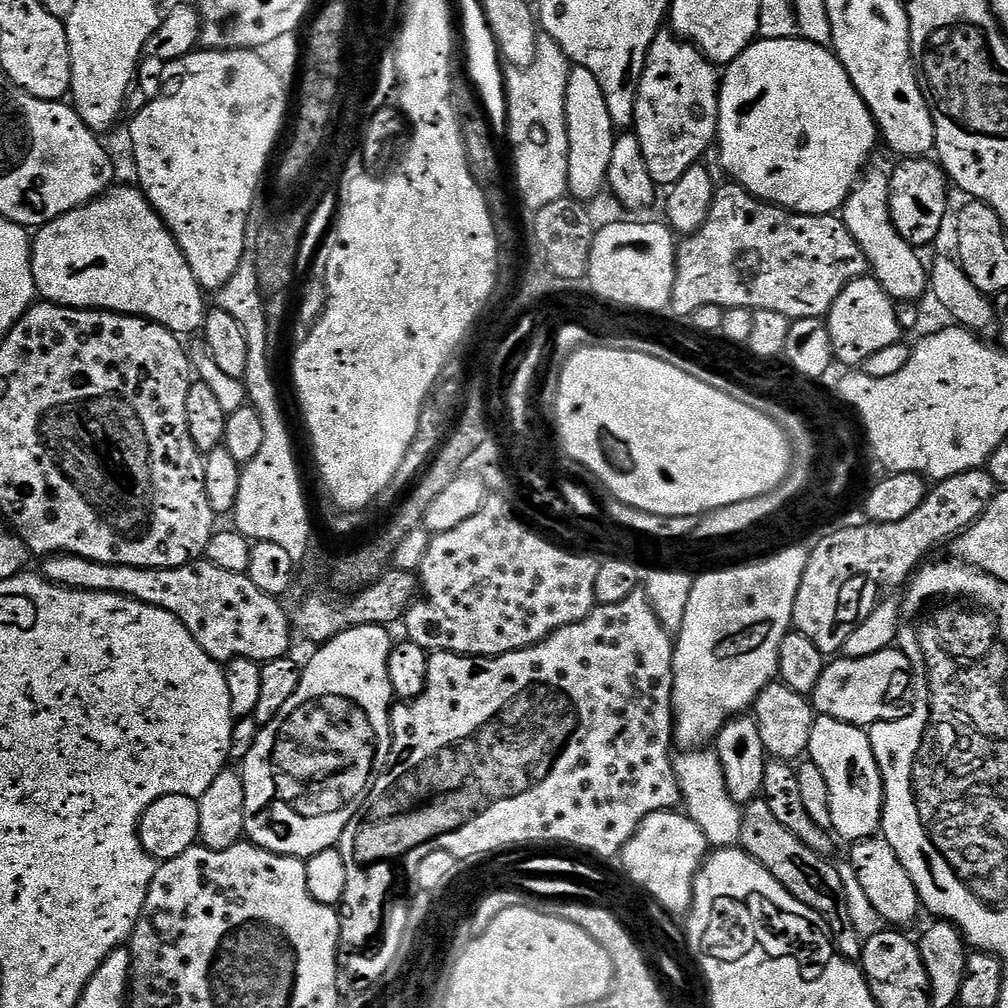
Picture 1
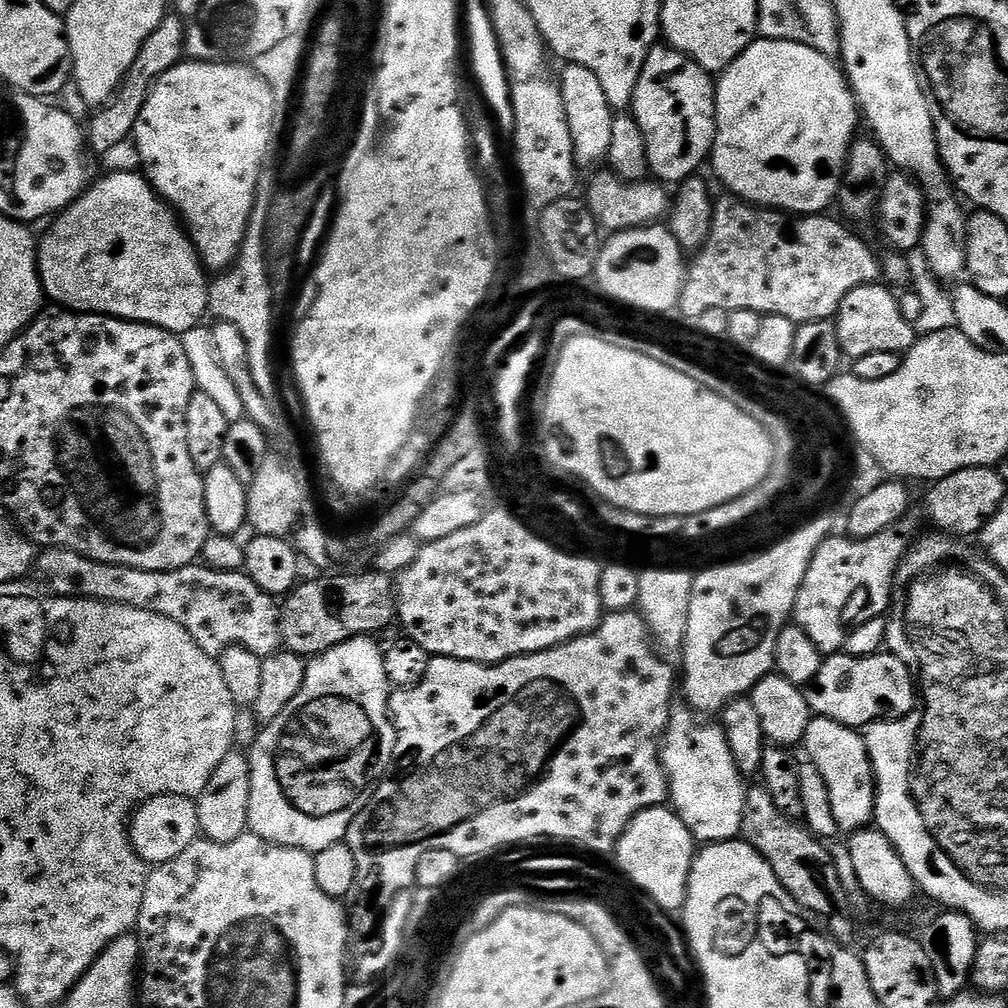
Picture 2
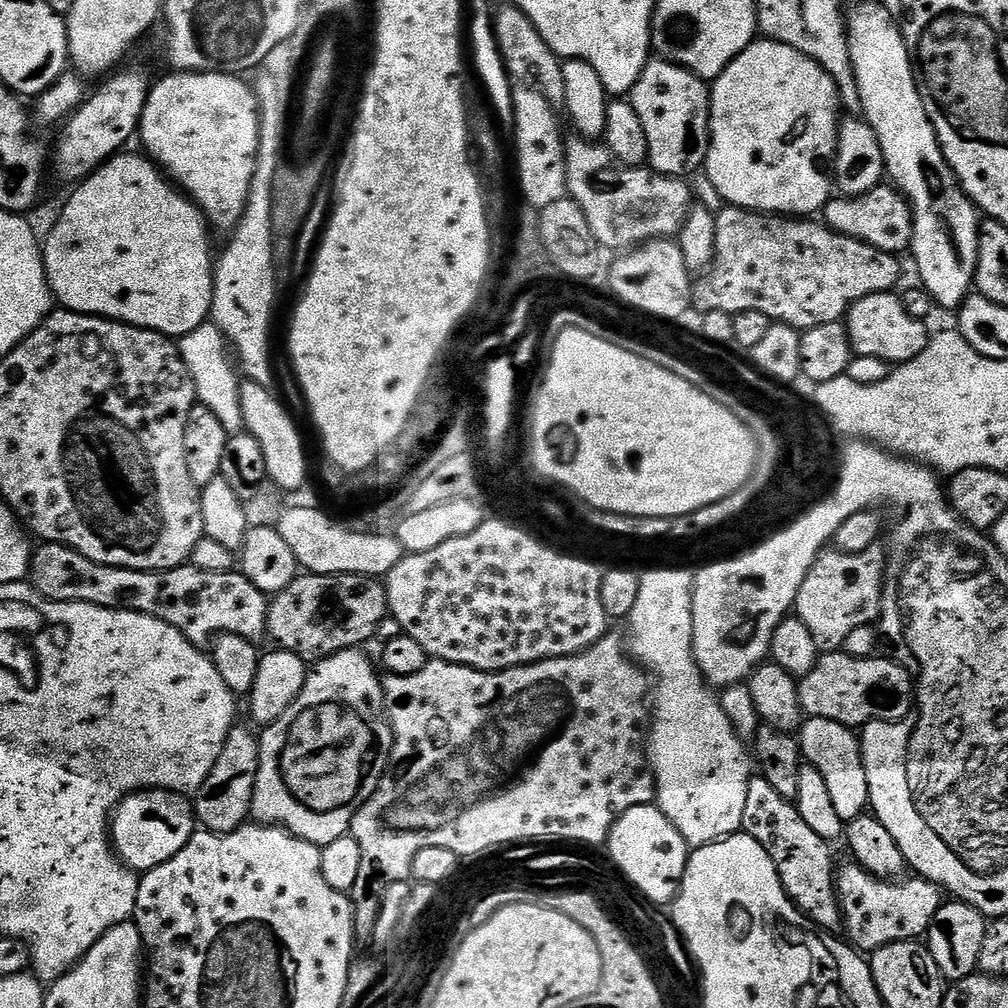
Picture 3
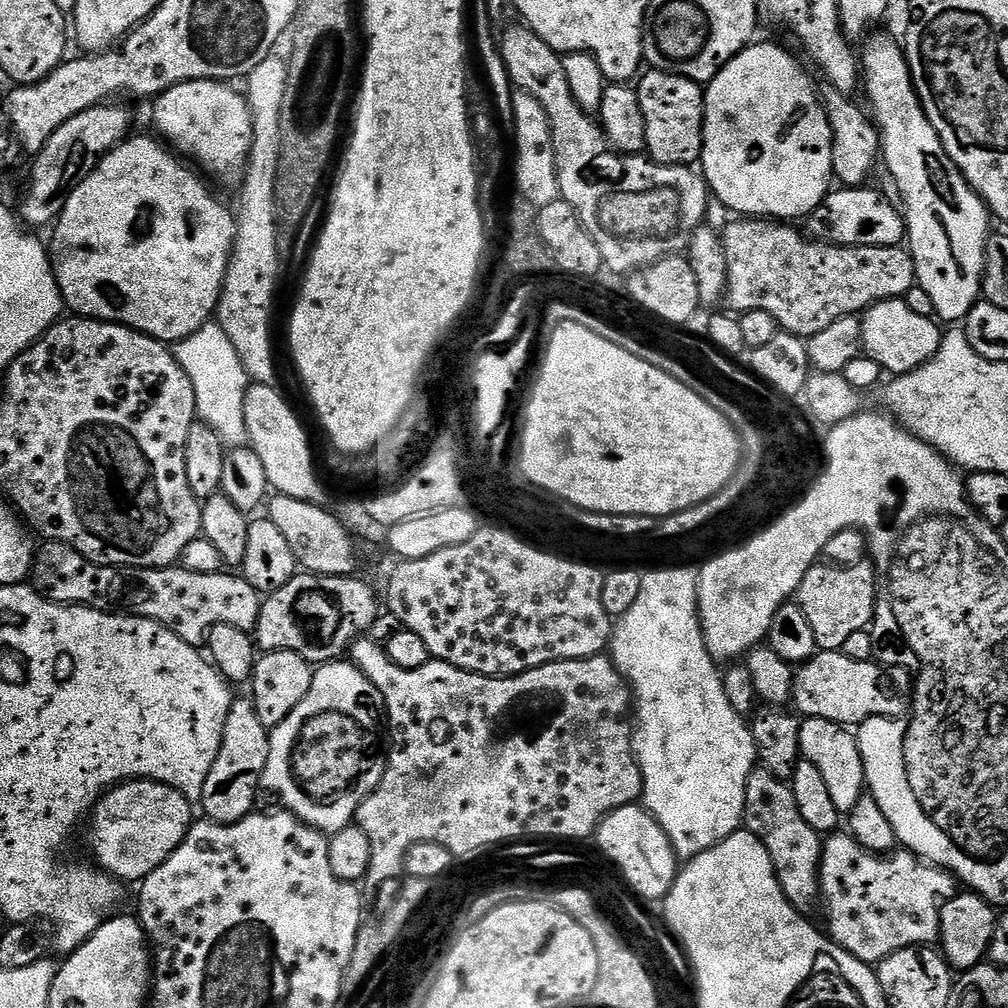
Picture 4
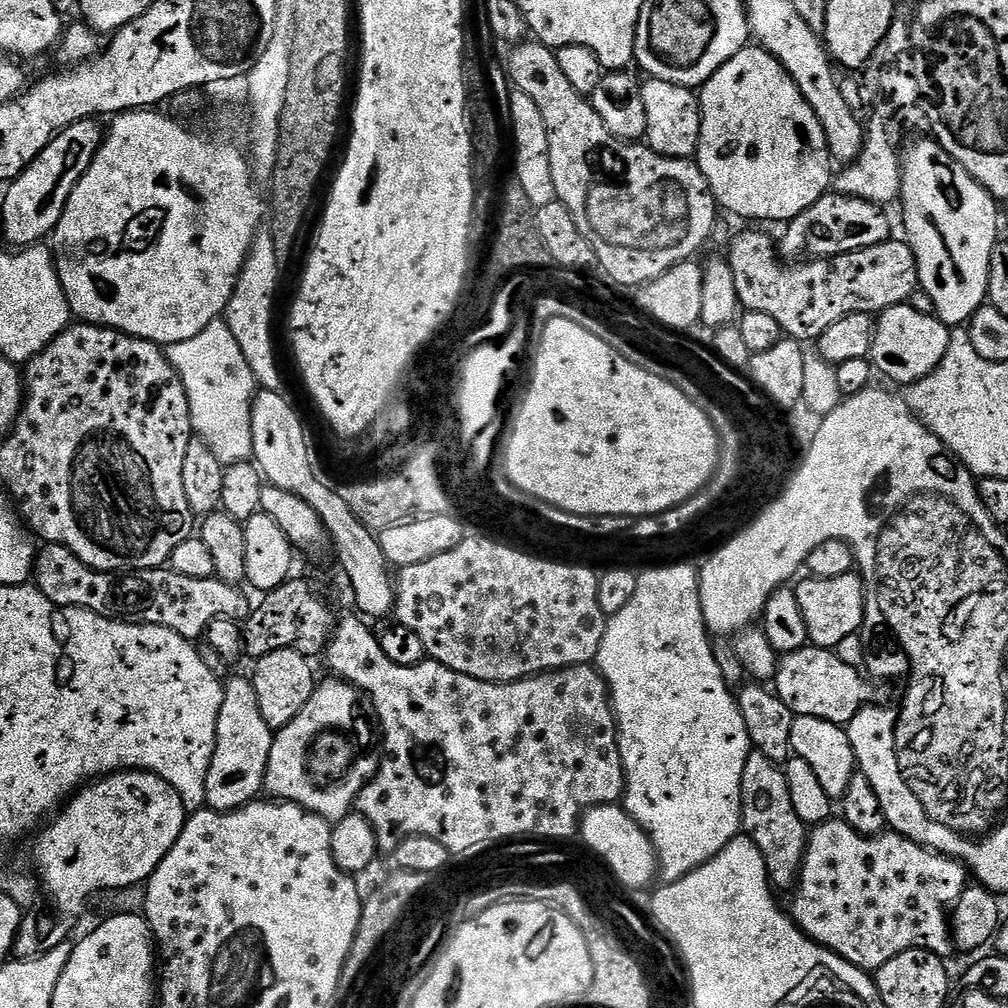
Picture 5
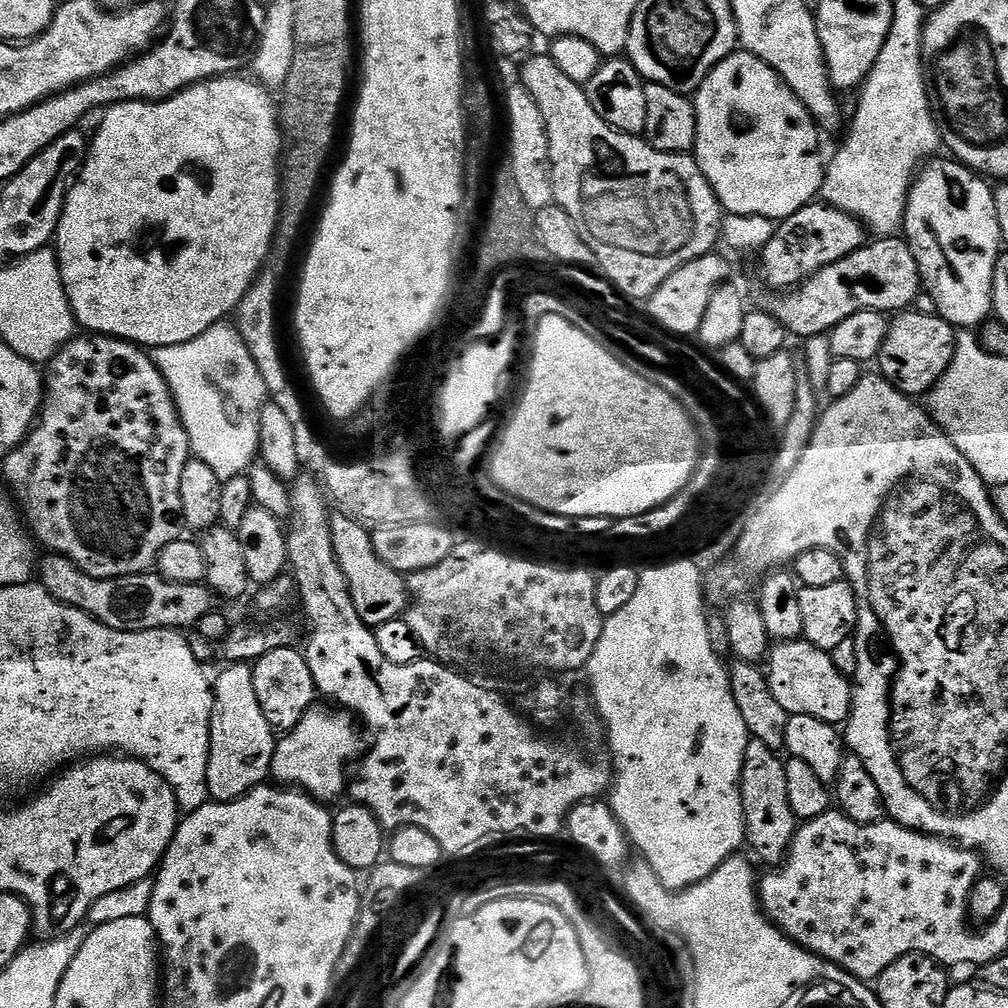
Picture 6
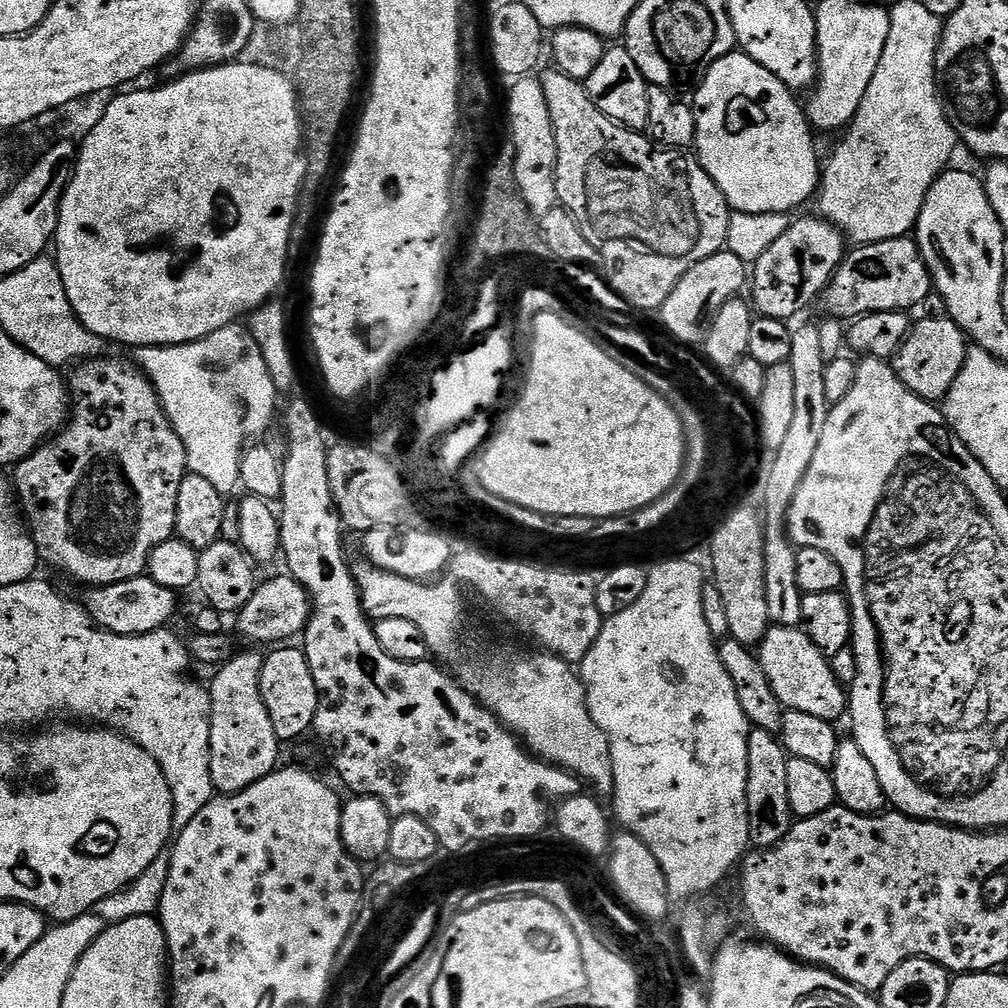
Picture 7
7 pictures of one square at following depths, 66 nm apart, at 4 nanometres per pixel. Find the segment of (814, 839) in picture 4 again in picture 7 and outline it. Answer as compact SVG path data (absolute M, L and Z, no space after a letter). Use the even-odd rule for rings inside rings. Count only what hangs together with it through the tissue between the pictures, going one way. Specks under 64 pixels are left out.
M752 728L748 734L748 773L746 774L746 814L748 838L757 849L776 847L792 829L794 817L790 810L790 794L786 794L786 766L790 757L773 733Z

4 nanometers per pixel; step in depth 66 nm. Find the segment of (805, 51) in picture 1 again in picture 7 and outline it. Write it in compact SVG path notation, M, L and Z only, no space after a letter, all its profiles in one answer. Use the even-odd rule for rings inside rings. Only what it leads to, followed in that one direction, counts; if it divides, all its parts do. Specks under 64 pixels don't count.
M739 50L715 60L700 81L690 103L696 115L695 155L712 181L722 190L729 209L746 214L793 213L808 199L815 197L821 183L822 160L816 157L812 141L814 129L808 123L805 109L796 101L797 93L788 88L766 66L754 62Z

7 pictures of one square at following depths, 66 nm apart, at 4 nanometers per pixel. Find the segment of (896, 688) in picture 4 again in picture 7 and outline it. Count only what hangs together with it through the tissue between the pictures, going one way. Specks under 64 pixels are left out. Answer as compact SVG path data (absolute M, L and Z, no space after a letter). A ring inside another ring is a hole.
M779 626L769 627L768 633L758 645L758 655L762 662L762 670L766 670L766 678L770 678L770 690L778 694L778 702L783 704L789 712L801 712L811 714L814 718L823 720L839 721L839 716L845 715L848 707L848 693L845 685L834 674L829 657L824 655L814 642L805 634L803 627L781 628Z

